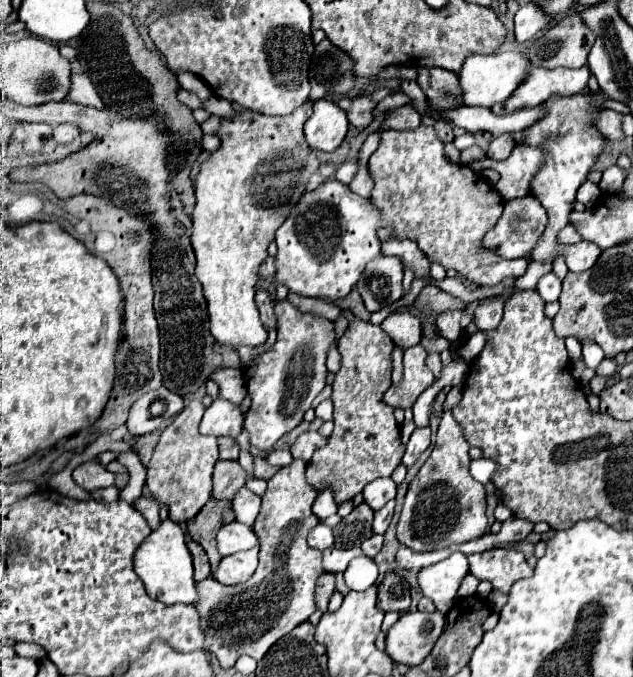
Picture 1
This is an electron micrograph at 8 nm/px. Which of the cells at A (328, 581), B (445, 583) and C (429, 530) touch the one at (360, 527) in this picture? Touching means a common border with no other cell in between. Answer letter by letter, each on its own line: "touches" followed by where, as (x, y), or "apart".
A: apart
B: apart
C: apart

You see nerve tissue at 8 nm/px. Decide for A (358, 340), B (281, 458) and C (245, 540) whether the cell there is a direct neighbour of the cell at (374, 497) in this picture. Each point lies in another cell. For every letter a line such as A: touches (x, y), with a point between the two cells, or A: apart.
A: touches (373, 481)
B: apart
C: apart

